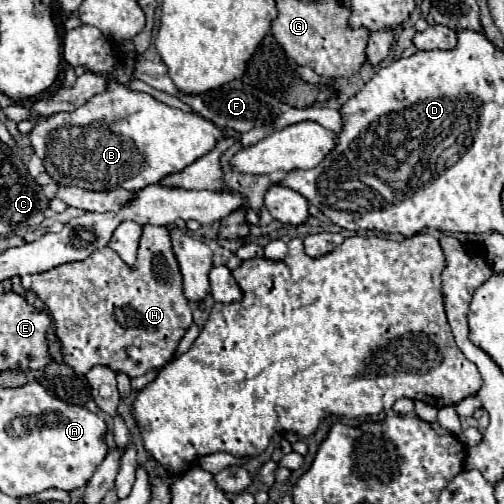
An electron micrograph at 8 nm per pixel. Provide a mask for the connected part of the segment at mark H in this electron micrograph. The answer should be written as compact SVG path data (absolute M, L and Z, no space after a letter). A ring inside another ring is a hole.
M142 227L142 241L134 267L128 267L116 255L116 251L106 246L94 251L84 261L64 263L52 271L36 275L24 275L22 285L24 289L32 289L48 305L50 315L54 315L56 335L62 343L64 363L70 365L78 375L86 375L94 365L106 365L116 373L122 371L134 379L148 373L150 369L164 367L172 359L178 341L192 325L192 311L188 299L182 293L182 275L172 251L168 227Z

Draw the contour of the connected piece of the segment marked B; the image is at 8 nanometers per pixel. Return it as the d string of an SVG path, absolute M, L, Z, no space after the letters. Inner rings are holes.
M110 79L104 93L94 95L76 111L56 113L36 121L34 129L28 133L28 139L34 153L42 159L46 173L58 185L76 185L86 191L110 191L112 187L124 187L136 193L152 183L160 183L166 175L182 171L184 167L212 151L216 141L222 139L222 131L198 113L172 109L146 93L132 91L126 85Z

